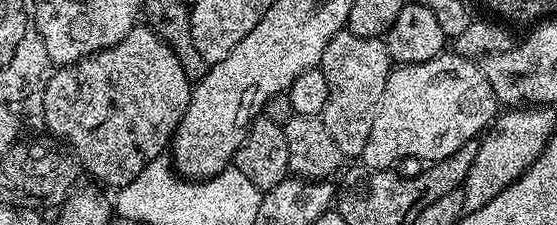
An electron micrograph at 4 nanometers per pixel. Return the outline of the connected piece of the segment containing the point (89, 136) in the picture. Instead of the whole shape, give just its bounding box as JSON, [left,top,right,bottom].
[43,26,193,190]

